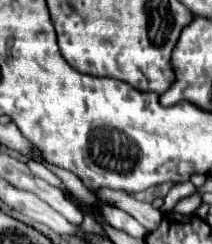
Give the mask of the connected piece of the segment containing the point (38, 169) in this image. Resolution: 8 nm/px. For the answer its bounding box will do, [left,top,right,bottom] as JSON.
[27,160,63,190]

